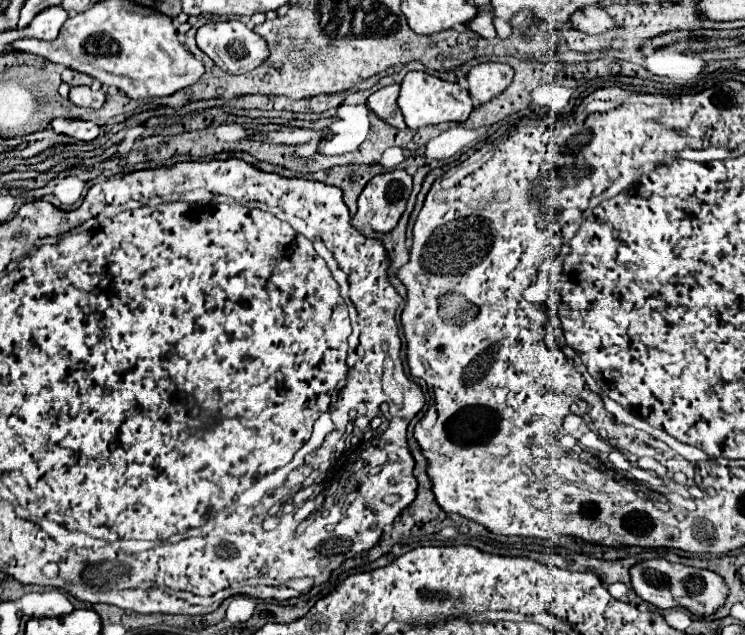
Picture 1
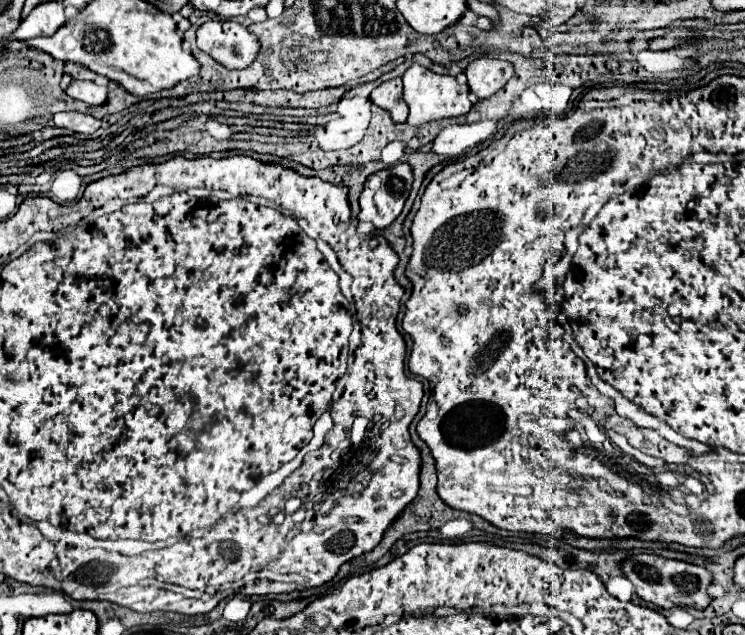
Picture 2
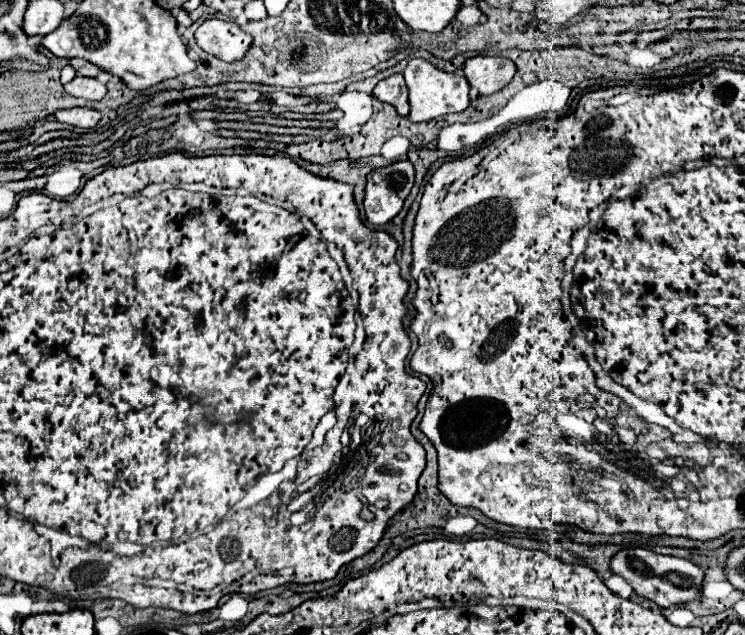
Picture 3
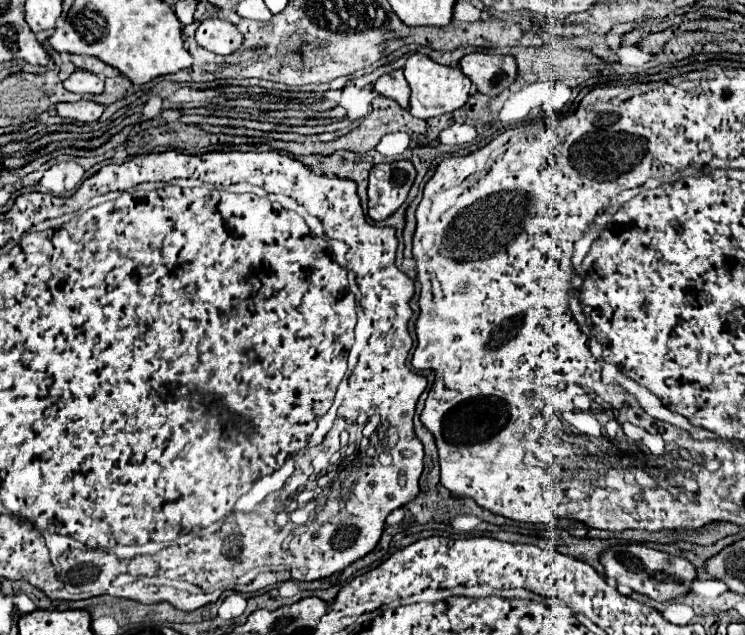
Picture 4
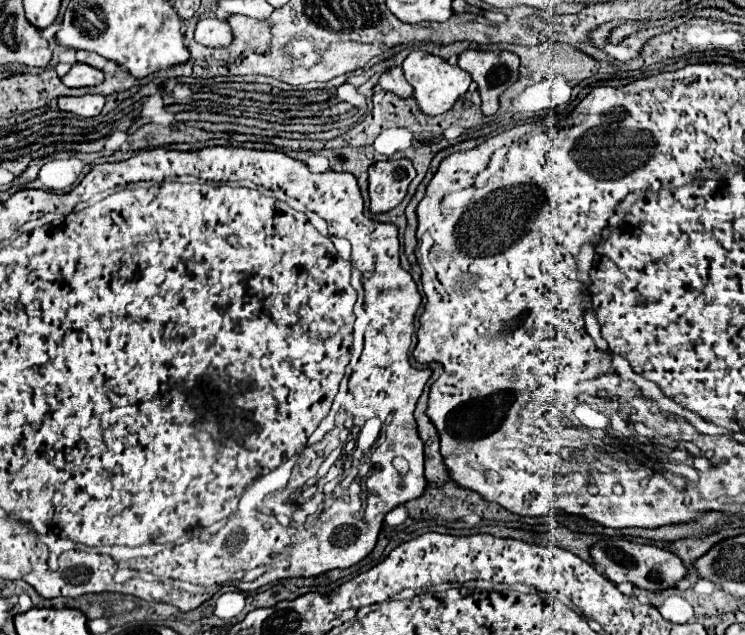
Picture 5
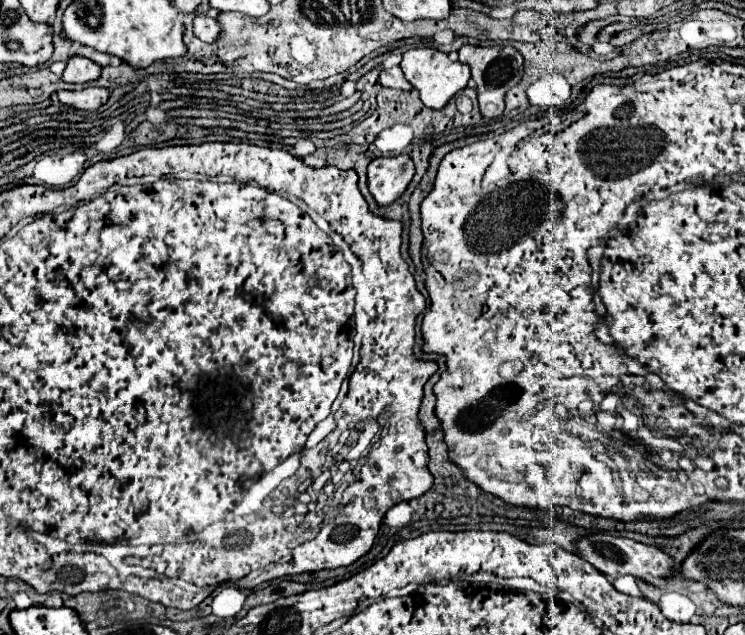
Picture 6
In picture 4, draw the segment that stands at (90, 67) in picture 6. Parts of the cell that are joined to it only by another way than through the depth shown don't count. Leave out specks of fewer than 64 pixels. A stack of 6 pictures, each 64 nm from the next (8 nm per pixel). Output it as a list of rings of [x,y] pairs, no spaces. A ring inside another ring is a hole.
[[[76,70],[66,82],[64,88],[70,92],[78,92],[78,94],[102,94],[104,92],[104,82],[90,72],[84,70]]]

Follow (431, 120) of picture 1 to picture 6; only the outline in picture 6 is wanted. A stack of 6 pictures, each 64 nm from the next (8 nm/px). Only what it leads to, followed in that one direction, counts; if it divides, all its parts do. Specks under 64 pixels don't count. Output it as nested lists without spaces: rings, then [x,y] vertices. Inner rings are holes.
[[[412,48],[412,50],[404,52],[400,68],[402,68],[404,76],[408,78],[408,82],[420,92],[422,104],[432,110],[444,108],[460,90],[466,88],[466,84],[470,80],[468,66],[464,66],[460,62],[452,62],[448,54],[434,50],[434,48]]]

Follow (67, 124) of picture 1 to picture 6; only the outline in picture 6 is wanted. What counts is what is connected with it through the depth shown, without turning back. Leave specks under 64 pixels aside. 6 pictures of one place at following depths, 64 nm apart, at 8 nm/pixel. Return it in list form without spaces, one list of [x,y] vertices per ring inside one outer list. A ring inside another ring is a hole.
[[[86,88],[80,92],[70,92],[70,90],[60,90],[58,100],[64,106],[72,106],[76,110],[86,110],[94,112],[98,110],[110,96],[110,90],[106,88]]]

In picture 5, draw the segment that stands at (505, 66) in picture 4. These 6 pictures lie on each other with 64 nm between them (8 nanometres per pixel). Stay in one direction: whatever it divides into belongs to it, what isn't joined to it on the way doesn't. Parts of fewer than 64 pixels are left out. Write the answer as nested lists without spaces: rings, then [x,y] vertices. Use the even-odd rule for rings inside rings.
[[[466,50],[458,58],[458,66],[466,70],[478,84],[482,96],[482,112],[486,116],[498,110],[500,94],[518,80],[520,58],[512,52]]]

